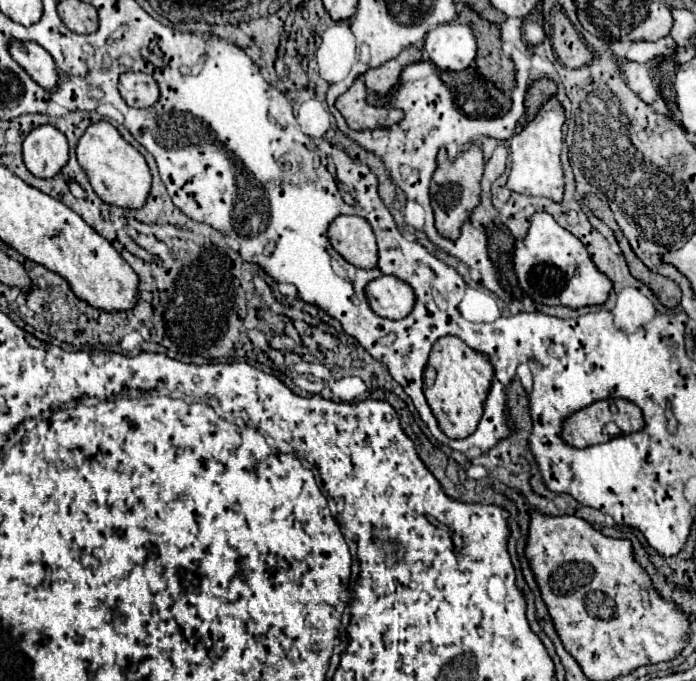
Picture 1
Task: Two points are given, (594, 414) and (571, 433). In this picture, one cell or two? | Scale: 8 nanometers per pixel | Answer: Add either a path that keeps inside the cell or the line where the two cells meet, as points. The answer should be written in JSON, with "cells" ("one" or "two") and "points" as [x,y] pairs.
{"cells":"one","points":[[584,427]]}

